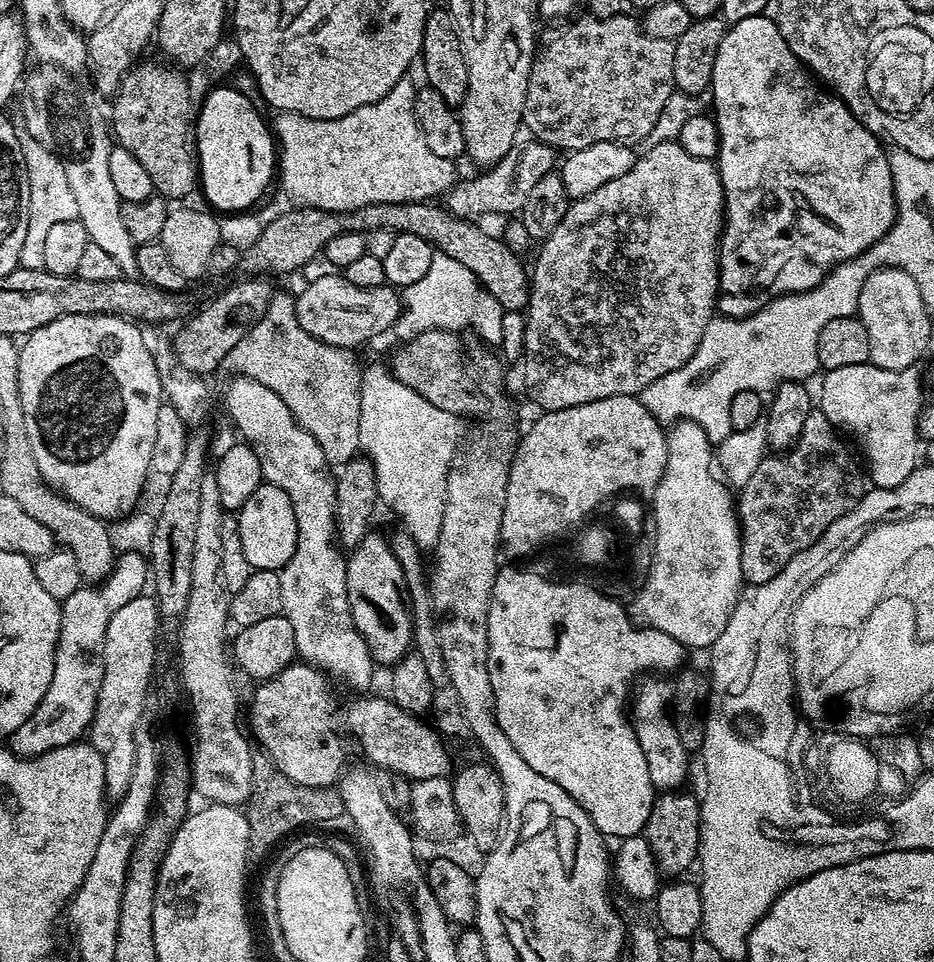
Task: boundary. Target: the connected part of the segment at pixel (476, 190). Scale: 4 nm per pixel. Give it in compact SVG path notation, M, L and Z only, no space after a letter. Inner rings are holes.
M528 140L528 143L517 143L498 163L491 165L480 176L468 180L457 181L444 198L445 207L449 212L464 219L478 220L484 214L510 214L523 211L530 191L539 179L553 171L557 153L555 149L537 140Z

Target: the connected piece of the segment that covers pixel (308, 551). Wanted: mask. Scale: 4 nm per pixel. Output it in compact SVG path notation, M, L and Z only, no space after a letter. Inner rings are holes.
M233 375L231 379L228 389L224 392L224 404L228 407L228 414L236 423L237 430L240 431L239 439L250 445L254 454L258 454L265 481L286 490L286 498L290 498L294 506L294 522L298 522L298 542L294 546L294 554L290 554L290 562L286 562L286 566L279 569L282 582L282 615L288 619L290 626L294 626L296 655L303 663L319 668L333 681L341 680L346 687L356 688L352 690L371 689L368 687L372 684L374 661L350 614L346 590L348 562L336 539L336 482L333 469L328 464L321 446L292 417L278 394L274 394L269 387L262 386L261 382L252 381L248 377Z

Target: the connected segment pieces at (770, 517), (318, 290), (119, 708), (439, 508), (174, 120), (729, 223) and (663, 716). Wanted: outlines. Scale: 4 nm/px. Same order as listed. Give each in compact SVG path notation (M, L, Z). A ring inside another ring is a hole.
M814 410L802 426L800 441L787 452L769 454L764 457L762 466L754 470L750 482L738 492L738 519L740 522L740 549L742 550L742 574L748 584L768 582L800 550L805 550L846 510L854 510L866 491L866 476L856 465L854 457L843 444L841 433L819 410Z
M339 274L307 282L303 287L295 297L298 322L307 334L330 346L359 349L359 344L382 335L387 328L395 329L400 316L402 296L391 286L362 288Z
M141 594L118 606L118 610L114 610L114 618L110 618L110 626L106 626L102 686L98 690L90 743L96 747L98 754L104 756L104 786L107 799L112 802L120 800L122 794L126 794L126 786L130 786L130 773L134 771L134 726L138 726L138 718L142 718L146 694L152 686L152 670L156 666L156 631L159 630L160 623L160 605L157 604L155 595Z
M372 364L361 374L361 410L358 417L359 451L366 454L374 466L378 482L378 500L401 520L403 531L414 538L421 550L435 549L444 517L444 482L450 471L449 457L440 451L440 415L410 386L406 386L393 374L391 367ZM416 416L428 416L416 424Z
M146 60L133 64L122 78L112 100L112 112L110 110L108 114L110 129L117 145L128 150L144 166L154 184L155 193L163 199L178 202L198 186L198 160L194 155L192 133L196 110L190 104L190 90L180 68L168 62L159 64L156 60Z
M761 14L754 18L742 18L742 22L731 25L725 31L722 42L718 46L718 58L714 58L710 108L714 113L720 135L718 167L724 187L725 218L724 233L720 235L718 293L718 312L721 317L753 316L759 308L766 307L778 296L805 292L818 286L833 268L838 267L842 262L861 256L867 248L873 248L892 228L896 220L896 183L890 174L890 162L885 145L879 136L875 136L873 132L862 126L860 119L844 105L844 101L839 96L825 90L805 71L799 58L790 50L790 46L786 46L786 38L782 38L782 30L778 30L776 21L771 15Z
M648 674L637 679L630 696L630 719L636 741L642 746L642 756L646 758L646 767L650 770L650 782L653 789L671 792L685 787L684 779L688 776L690 753L682 746L675 729L670 701L673 699L673 685L668 684L663 675Z

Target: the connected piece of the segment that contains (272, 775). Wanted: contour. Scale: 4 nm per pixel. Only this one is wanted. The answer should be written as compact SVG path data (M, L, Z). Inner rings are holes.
M262 750L252 753L252 799L245 809L248 826L248 851L253 858L262 857L274 844L308 824L330 822L346 814L339 789L302 786L291 782Z

